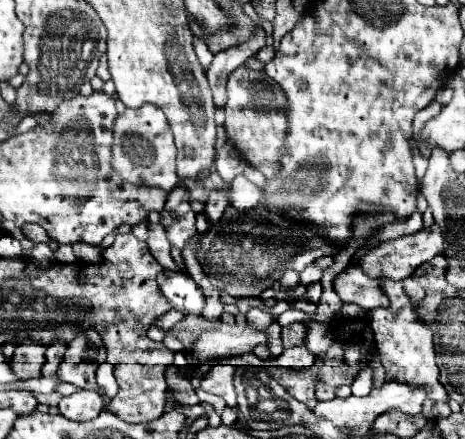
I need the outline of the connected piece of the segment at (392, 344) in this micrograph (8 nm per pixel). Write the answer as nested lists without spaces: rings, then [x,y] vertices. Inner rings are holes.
[[[383,281],[383,289],[387,297],[391,297],[389,307],[379,307],[369,311],[369,321],[375,333],[375,345],[379,351],[379,361],[385,367],[385,381],[399,381],[411,387],[423,387],[427,391],[429,401],[447,401],[447,391],[439,383],[439,367],[435,363],[433,335],[429,325],[421,323],[415,317],[413,301],[405,295],[403,285],[395,281]]]

